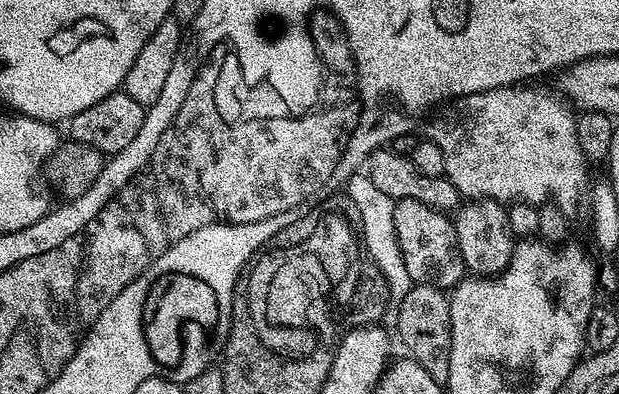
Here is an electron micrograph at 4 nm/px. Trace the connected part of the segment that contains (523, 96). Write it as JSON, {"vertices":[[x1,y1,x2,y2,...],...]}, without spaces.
{"vertices":[[504,86,452,98,427,118,427,140,442,151,442,159,446,162,444,176,465,198,523,203,533,207,551,202,560,209,571,211,580,201,580,192,588,185,590,168,588,157,578,143,576,117,559,96,551,97,528,88,532,87]]}

